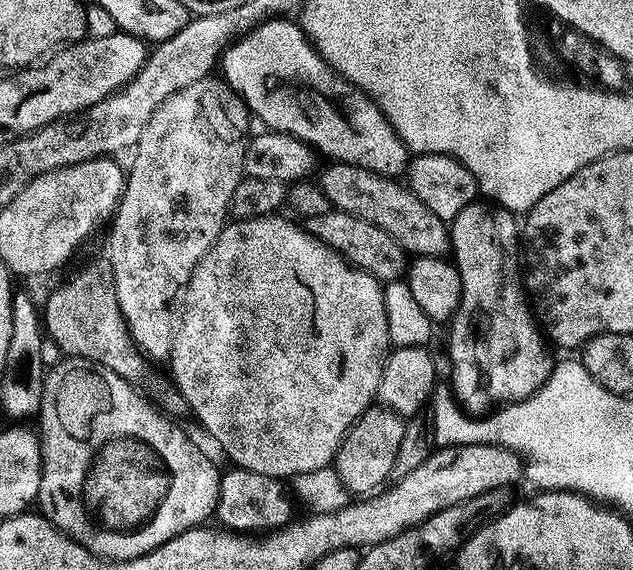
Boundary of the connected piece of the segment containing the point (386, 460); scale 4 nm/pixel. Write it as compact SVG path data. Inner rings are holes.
M373 403L366 411L362 411L362 415L349 427L348 433L338 447L334 462L338 479L342 479L344 488L349 494L375 494L389 480L387 477L391 475L392 468L400 457L400 444L404 441L404 425L406 425L405 418L398 416L393 409Z

